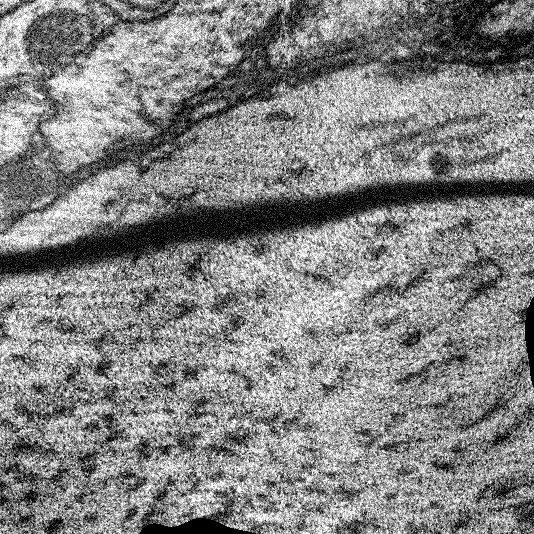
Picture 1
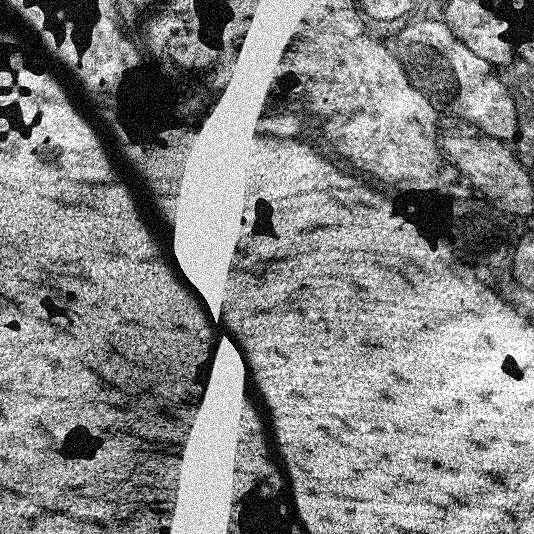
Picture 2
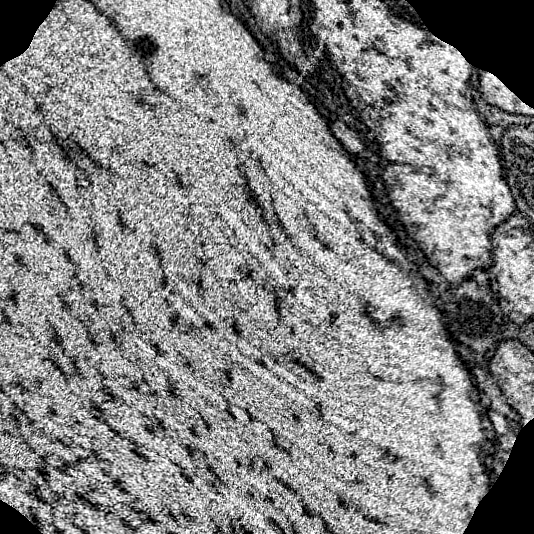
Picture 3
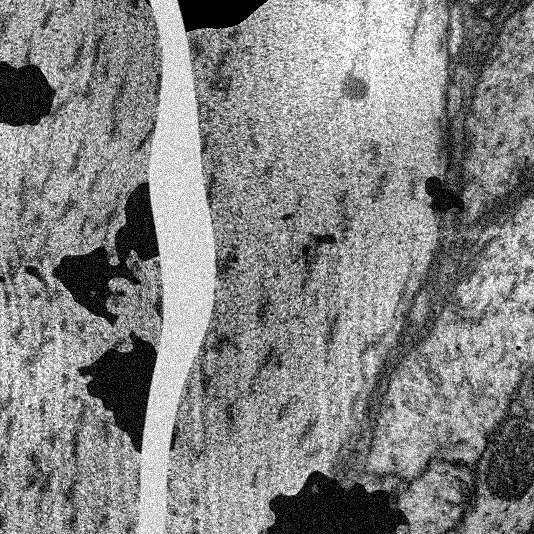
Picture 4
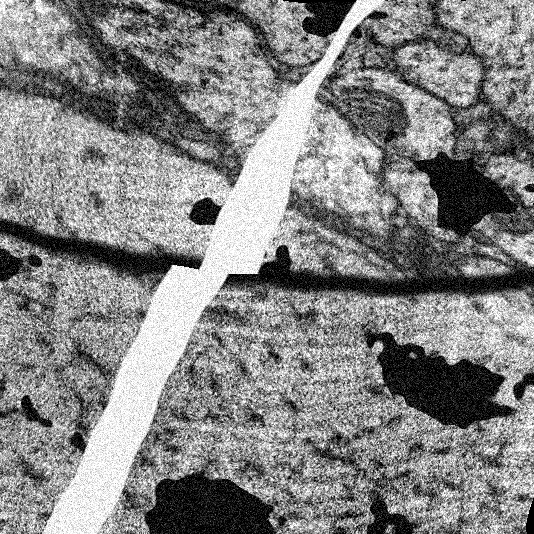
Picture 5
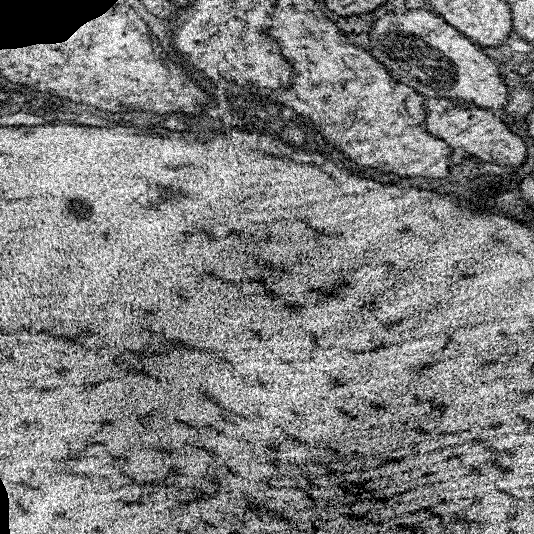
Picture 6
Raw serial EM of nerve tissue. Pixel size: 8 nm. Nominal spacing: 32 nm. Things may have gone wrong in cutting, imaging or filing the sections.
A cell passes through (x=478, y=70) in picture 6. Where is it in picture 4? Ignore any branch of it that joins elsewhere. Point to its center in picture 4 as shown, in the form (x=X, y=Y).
(x=517, y=482)

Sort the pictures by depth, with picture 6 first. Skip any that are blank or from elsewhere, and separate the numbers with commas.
6, 4, 3, 2, 5, 1

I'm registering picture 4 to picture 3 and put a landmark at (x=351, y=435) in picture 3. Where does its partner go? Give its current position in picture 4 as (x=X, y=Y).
(x=191, y=500)

